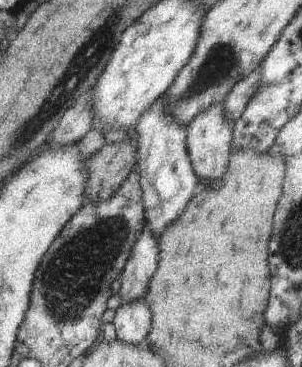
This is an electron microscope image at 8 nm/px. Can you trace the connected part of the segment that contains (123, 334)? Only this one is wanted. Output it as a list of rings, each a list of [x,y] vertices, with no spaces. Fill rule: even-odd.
[[[134,301],[115,310],[113,325],[115,326],[116,339],[130,345],[141,346],[152,323],[152,311],[145,301]]]

